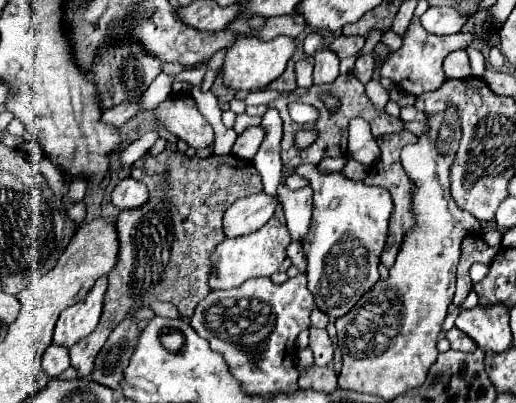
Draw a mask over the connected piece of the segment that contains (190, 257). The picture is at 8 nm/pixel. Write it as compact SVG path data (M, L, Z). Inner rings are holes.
M161 152L159 156L143 156L133 164L131 176L135 180L141 180L149 188L149 200L145 206L137 210L123 210L117 216L117 234L121 242L119 250L119 262L109 274L109 286L105 292L105 304L103 314L97 324L97 328L83 340L79 340L75 346L69 348L71 354L71 366L79 372L79 378L85 378L93 370L93 360L99 354L101 346L109 338L111 330L129 316L131 310L143 308L151 302L171 302L177 306L181 318L189 318L197 306L197 302L211 292L207 278L209 278L209 254L215 250L215 246L225 238L221 230L223 212L239 198L259 194L263 192L263 182L255 166L247 160L239 160L237 156L217 156L217 158L199 158L199 156L187 156L183 152Z

